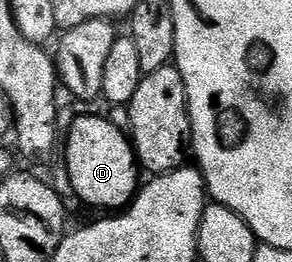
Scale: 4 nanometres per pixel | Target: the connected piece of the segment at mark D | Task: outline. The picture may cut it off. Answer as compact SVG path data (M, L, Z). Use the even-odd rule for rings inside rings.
M80 115L72 124L67 137L67 169L71 174L71 187L87 208L125 208L140 190L140 164L131 140L123 128L121 131L112 122L98 115Z

